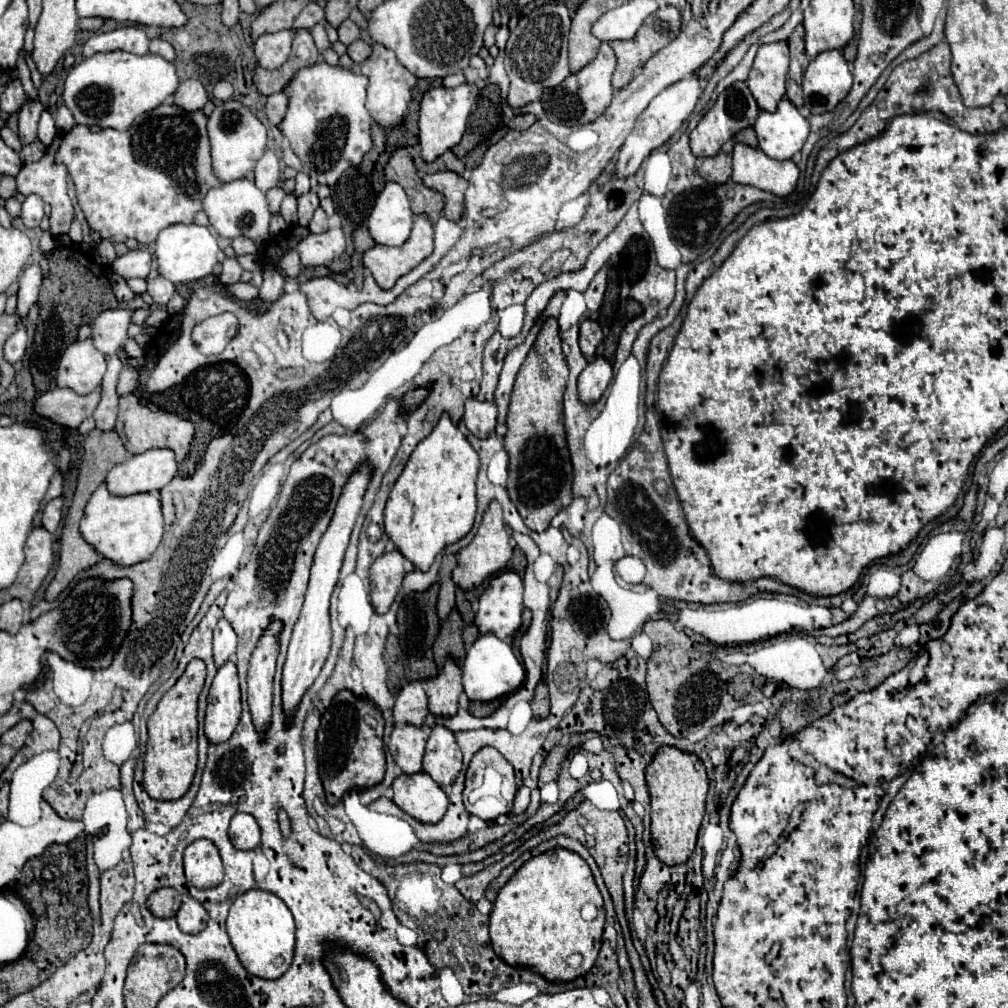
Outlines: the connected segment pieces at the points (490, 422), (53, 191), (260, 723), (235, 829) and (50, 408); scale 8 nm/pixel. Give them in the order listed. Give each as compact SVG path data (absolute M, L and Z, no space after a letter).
M469 398L465 402L463 422L469 428L469 432L475 434L477 438L489 438L491 434L495 434L497 406L491 402L485 402L485 400Z
M55 138L53 144L49 146L49 152L47 152L39 162L25 164L25 166L21 168L21 172L17 174L17 190L19 190L23 196L37 194L37 196L41 196L41 200L43 200L45 204L51 206L51 228L49 228L49 232L51 232L55 238L67 234L71 222L75 220L73 204L71 204L71 200L69 200L69 194L67 194L67 170L65 170L65 166L55 164L55 160L53 160L59 142L61 142L61 138Z
M271 620L271 624L257 640L257 646L249 662L247 694L249 694L249 710L257 730L263 730L271 720L271 700L273 700L271 690L273 690L273 674L275 674L275 662L279 654L281 630L283 630L283 622Z
M235 814L229 826L229 838L239 850L255 850L259 846L261 830L251 814Z
M97 386L91 394L85 396L79 396L69 388L55 388L37 398L35 412L57 424L77 428L85 418L89 418L95 412L99 400L101 386Z

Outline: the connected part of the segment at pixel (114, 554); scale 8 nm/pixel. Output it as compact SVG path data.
M101 484L93 492L85 508L85 516L81 518L79 532L87 540L87 544L91 544L101 556L109 558L115 566L131 566L149 560L163 536L159 494L143 492L143 494L119 498L119 496L111 496L105 484Z

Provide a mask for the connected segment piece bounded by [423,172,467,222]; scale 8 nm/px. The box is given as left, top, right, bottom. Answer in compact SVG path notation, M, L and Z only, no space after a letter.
M435 172L435 174L423 174L423 182L427 188L437 190L445 196L443 216L459 222L465 210L463 202L465 202L467 180L455 172Z

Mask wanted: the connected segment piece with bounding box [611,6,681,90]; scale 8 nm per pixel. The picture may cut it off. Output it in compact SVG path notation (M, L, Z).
M665 6L665 8L659 8L657 12L653 12L651 16L647 16L647 20L641 24L639 32L635 34L635 38L611 42L611 48L617 54L617 70L613 74L613 88L615 90L625 88L631 82L631 76L635 74L635 70L639 66L643 66L655 52L659 52L659 48L663 48L663 46L671 44L671 40L675 40L675 36L679 34L679 28L681 28L681 12L673 6Z

